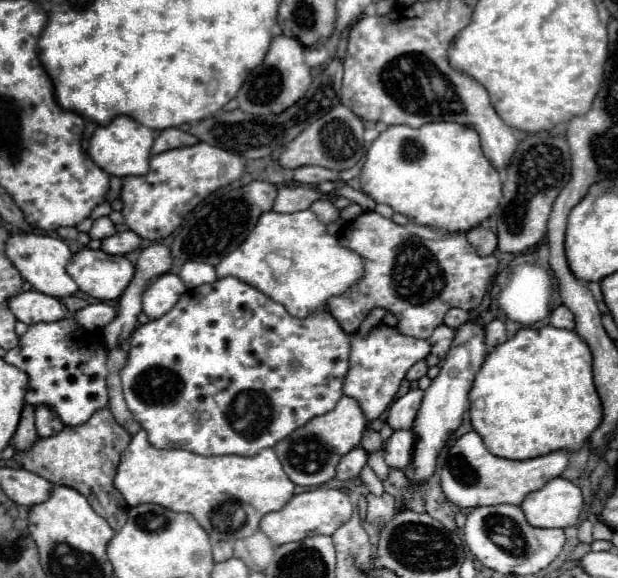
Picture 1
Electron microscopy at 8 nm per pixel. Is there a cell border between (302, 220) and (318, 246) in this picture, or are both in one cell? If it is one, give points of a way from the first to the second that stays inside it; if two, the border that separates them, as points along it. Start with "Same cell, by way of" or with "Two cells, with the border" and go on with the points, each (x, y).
Same cell, by way of (315, 239)

